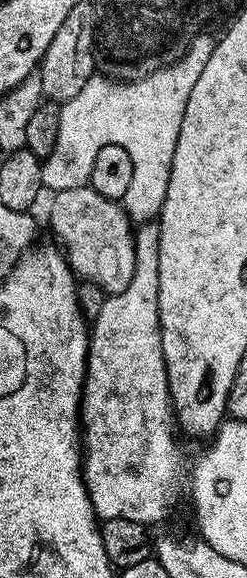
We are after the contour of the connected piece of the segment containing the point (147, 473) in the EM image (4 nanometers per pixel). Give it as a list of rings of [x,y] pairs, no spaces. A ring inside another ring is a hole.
[[[201,34],[196,36],[189,47],[186,48],[184,57],[177,59],[172,65],[160,69],[143,79],[132,79],[129,81],[111,81],[106,77],[93,77],[87,81],[83,89],[76,97],[61,104],[60,129],[56,133],[56,145],[54,151],[48,158],[42,160],[42,185],[47,192],[57,193],[64,189],[76,189],[89,184],[92,161],[96,161],[96,153],[104,149],[104,145],[120,145],[120,149],[128,152],[128,157],[132,157],[132,185],[128,196],[128,214],[135,224],[150,223],[140,226],[134,233],[134,252],[136,253],[136,265],[132,269],[132,281],[120,293],[109,296],[104,301],[104,306],[100,310],[100,315],[96,317],[90,332],[90,348],[86,358],[86,380],[82,386],[82,406],[80,408],[80,447],[84,452],[82,457],[82,480],[86,482],[86,492],[90,498],[90,504],[95,516],[99,520],[111,519],[112,517],[125,517],[127,521],[136,521],[153,525],[165,517],[170,506],[174,503],[174,497],[178,493],[178,478],[182,475],[182,451],[178,448],[178,439],[174,436],[176,432],[176,420],[174,417],[174,406],[170,403],[170,390],[168,389],[168,373],[164,365],[164,353],[162,352],[162,338],[160,337],[160,313],[158,312],[158,293],[160,291],[160,273],[158,272],[158,229],[152,220],[162,214],[164,197],[168,193],[168,181],[172,173],[172,157],[176,153],[176,137],[180,137],[180,121],[184,121],[184,109],[188,106],[188,97],[199,79],[200,73],[204,73],[206,56],[208,54],[207,36]]]

